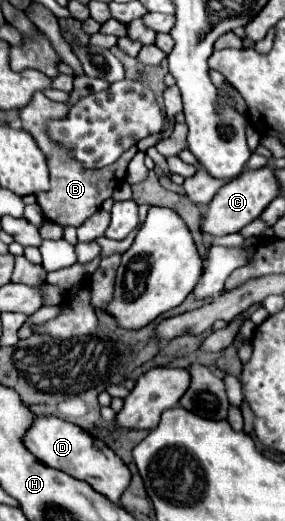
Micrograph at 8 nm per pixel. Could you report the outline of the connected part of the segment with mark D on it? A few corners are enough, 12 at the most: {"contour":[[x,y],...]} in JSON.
{"contour":[[36,416],[26,448],[120,504],[132,474],[102,440]]}

